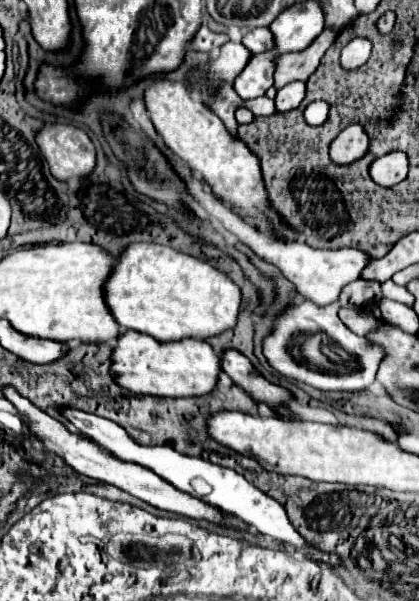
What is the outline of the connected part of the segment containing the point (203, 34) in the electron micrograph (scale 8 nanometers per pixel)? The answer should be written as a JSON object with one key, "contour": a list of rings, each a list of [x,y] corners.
{"contour":[[[202,23],[200,29],[198,29],[198,33],[194,35],[194,39],[190,41],[190,47],[192,47],[194,51],[206,51],[206,53],[208,53],[208,51],[212,51],[212,49],[220,49],[226,41],[228,41],[228,35],[224,35],[224,33],[214,33],[214,31],[208,29],[206,23]]]}

